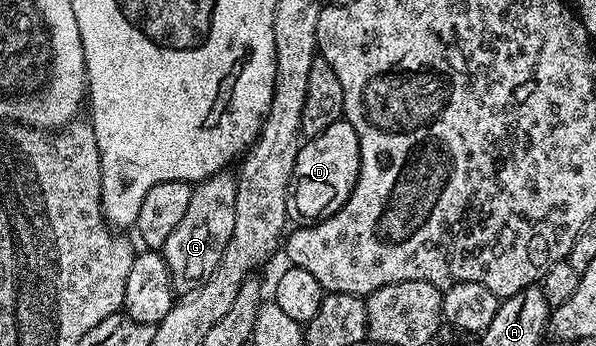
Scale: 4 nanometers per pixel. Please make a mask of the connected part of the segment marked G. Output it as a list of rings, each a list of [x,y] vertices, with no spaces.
[[[231,172],[211,174],[192,189],[189,209],[185,211],[181,224],[173,228],[169,240],[165,240],[161,251],[171,273],[171,285],[179,294],[188,294],[197,289],[211,275],[213,268],[217,268],[233,236],[236,196],[237,178]]]

